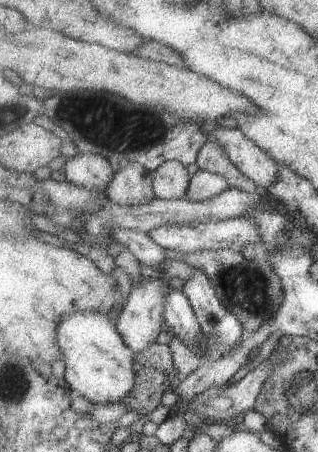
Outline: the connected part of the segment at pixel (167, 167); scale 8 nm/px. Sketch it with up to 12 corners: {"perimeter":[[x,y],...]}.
{"perimeter":[[180,161],[154,173],[157,198],[187,198],[191,175]]}

